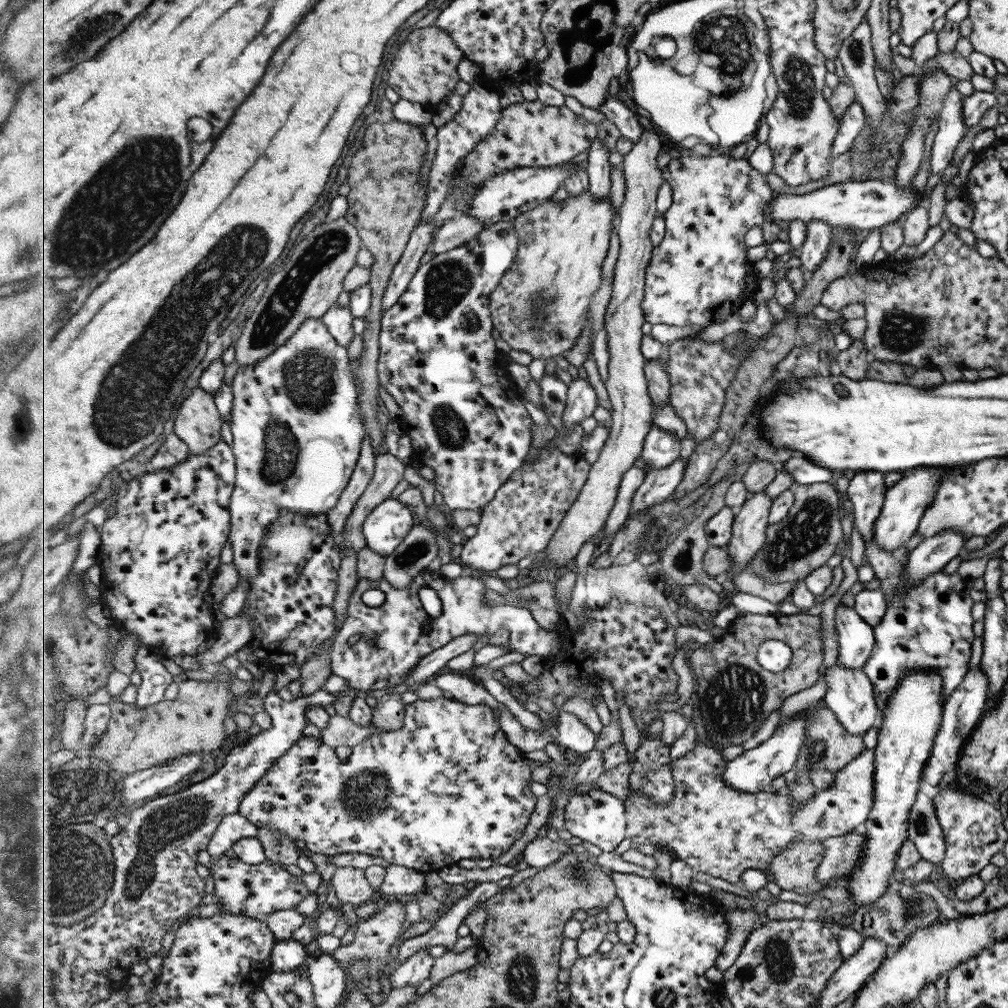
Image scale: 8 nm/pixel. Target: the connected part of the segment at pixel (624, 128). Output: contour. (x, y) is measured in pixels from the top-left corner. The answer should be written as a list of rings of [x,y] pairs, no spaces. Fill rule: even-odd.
[[[617,93],[610,94],[606,104],[598,110],[615,123],[626,138],[637,143],[644,136],[644,127],[640,124],[641,116],[632,107],[631,102],[623,99]]]

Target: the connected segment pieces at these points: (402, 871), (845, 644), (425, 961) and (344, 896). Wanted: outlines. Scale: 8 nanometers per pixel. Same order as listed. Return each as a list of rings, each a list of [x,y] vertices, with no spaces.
[[[390,864],[386,883],[381,892],[386,898],[401,894],[418,894],[427,888],[427,874],[408,866]]]
[[[842,601],[836,605],[835,626],[839,634],[838,645],[840,645],[836,662],[840,663],[840,665],[846,665],[846,667],[852,667],[852,669],[856,669],[856,667],[862,669],[864,663],[868,662],[868,657],[872,652],[874,627],[866,623],[862,617],[858,616],[854,607],[842,605]]]
[[[428,948],[420,950],[418,954],[410,957],[408,962],[390,975],[387,984],[392,984],[394,990],[406,988],[406,986],[422,986],[431,977],[436,958],[430,955]]]
[[[340,867],[333,877],[332,890],[337,893],[342,902],[350,904],[366,904],[376,896],[374,887],[367,878],[367,870],[360,868]]]

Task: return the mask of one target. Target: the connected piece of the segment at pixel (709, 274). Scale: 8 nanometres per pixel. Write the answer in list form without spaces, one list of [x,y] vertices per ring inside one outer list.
[[[712,153],[706,157],[673,159],[672,164],[663,169],[663,176],[672,186],[674,202],[664,214],[668,221],[666,238],[655,248],[647,271],[643,303],[646,321],[652,325],[699,326],[702,329],[712,324],[724,324],[748,300],[755,300],[754,292],[763,281],[755,264],[750,262],[746,236],[756,225],[764,226],[766,221],[772,220],[772,216],[766,216],[766,209],[772,199],[778,199],[779,192],[770,187],[766,174],[754,168],[749,158],[734,158],[728,154]]]

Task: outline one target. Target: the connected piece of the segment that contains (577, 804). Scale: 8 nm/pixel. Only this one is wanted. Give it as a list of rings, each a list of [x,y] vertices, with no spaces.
[[[593,787],[587,793],[572,796],[565,812],[565,828],[573,836],[599,846],[602,851],[614,852],[628,835],[629,809],[627,804],[600,787]]]

